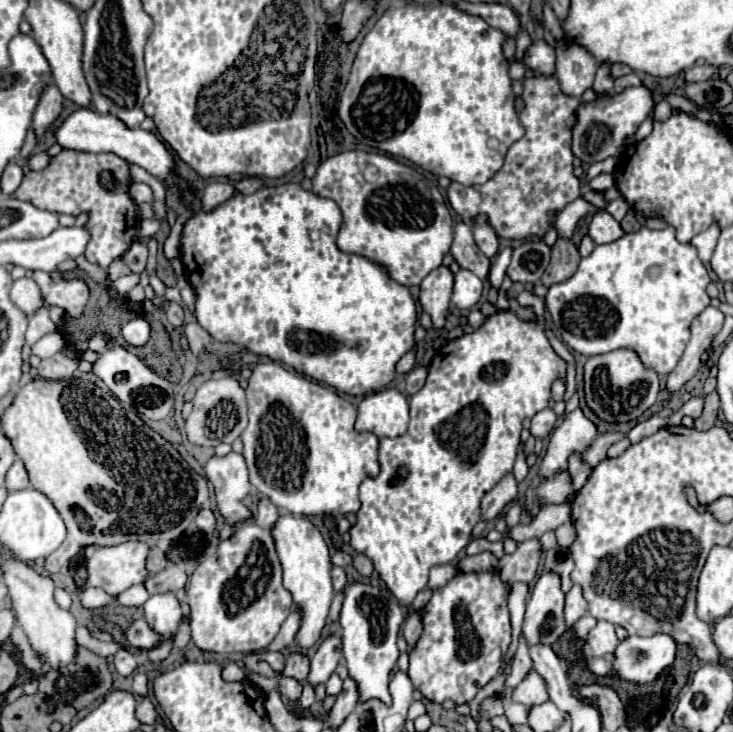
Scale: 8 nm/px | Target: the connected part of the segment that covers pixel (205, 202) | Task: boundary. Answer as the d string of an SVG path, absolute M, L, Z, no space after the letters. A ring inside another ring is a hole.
M210 183L204 191L204 195L200 197L200 209L202 211L212 211L216 209L218 205L222 205L224 201L228 201L234 193L234 187L230 183Z

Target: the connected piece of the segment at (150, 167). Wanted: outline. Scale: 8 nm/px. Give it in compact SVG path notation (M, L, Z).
M76 109L56 131L56 141L64 149L76 149L76 151L90 151L90 153L116 153L128 163L136 163L160 181L164 181L174 193L180 191L182 187L176 185L176 179L172 175L174 163L172 155L166 149L166 145L160 141L160 137L152 131L144 129L128 129L120 119L112 115L98 115L96 111L90 109Z

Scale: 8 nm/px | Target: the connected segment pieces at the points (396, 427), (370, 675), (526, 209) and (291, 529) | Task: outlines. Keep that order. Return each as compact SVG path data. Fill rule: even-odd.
M386 387L378 393L370 393L358 405L356 429L374 433L376 437L398 437L404 435L408 427L408 401L396 387Z
M348 581L342 589L344 603L340 611L340 627L342 627L342 645L344 645L344 659L350 677L358 683L360 701L366 699L380 699L390 705L390 673L398 659L398 629L404 621L404 615L390 595L386 587L374 587L360 581Z
M536 75L536 77L528 77L524 79L524 109L518 115L520 123L524 127L524 137L518 139L506 153L504 165L502 169L490 177L484 185L460 185L460 183L450 183L448 187L448 199L452 209L462 215L462 219L472 219L478 213L488 215L490 225L496 229L496 233L504 239L526 239L526 237L544 237L546 231L550 229L550 223L554 223L556 215L580 195L580 183L572 173L572 151L570 151L570 141L572 141L572 133L570 127L574 125L574 109L578 107L578 99L564 95L560 91L558 79L556 77L544 77L544 75Z
M280 513L278 523L272 527L272 537L276 541L276 551L282 563L282 583L292 595L292 603L300 609L302 621L294 637L294 643L300 649L310 649L322 635L326 625L328 609L334 597L332 579L330 579L330 555L320 531L304 517L294 517L292 513Z

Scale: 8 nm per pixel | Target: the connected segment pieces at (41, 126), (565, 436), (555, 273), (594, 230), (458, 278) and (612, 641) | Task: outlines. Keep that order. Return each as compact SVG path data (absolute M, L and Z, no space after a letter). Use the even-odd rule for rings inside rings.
M48 85L46 91L40 97L40 103L34 111L34 121L32 121L32 129L36 133L36 137L44 137L44 133L48 131L48 127L58 119L58 115L62 113L62 93L58 91L56 85Z
M580 409L570 411L550 437L548 451L542 459L540 479L552 477L558 469L568 467L570 453L582 453L596 437L596 425L584 417Z
M558 237L558 241L552 247L552 261L542 277L542 283L550 287L568 281L576 273L578 263L580 263L580 253L578 247L572 243L572 239Z
M600 209L596 213L592 213L592 221L588 225L588 235L592 237L594 243L610 243L616 241L618 237L624 235L620 223L606 211Z
M460 269L454 275L452 303L458 309L472 309L482 295L482 281L468 269Z
M598 621L598 625L590 631L586 645L590 647L594 657L604 657L608 653L612 653L618 645L618 637L616 637L616 629L612 623L608 621Z

